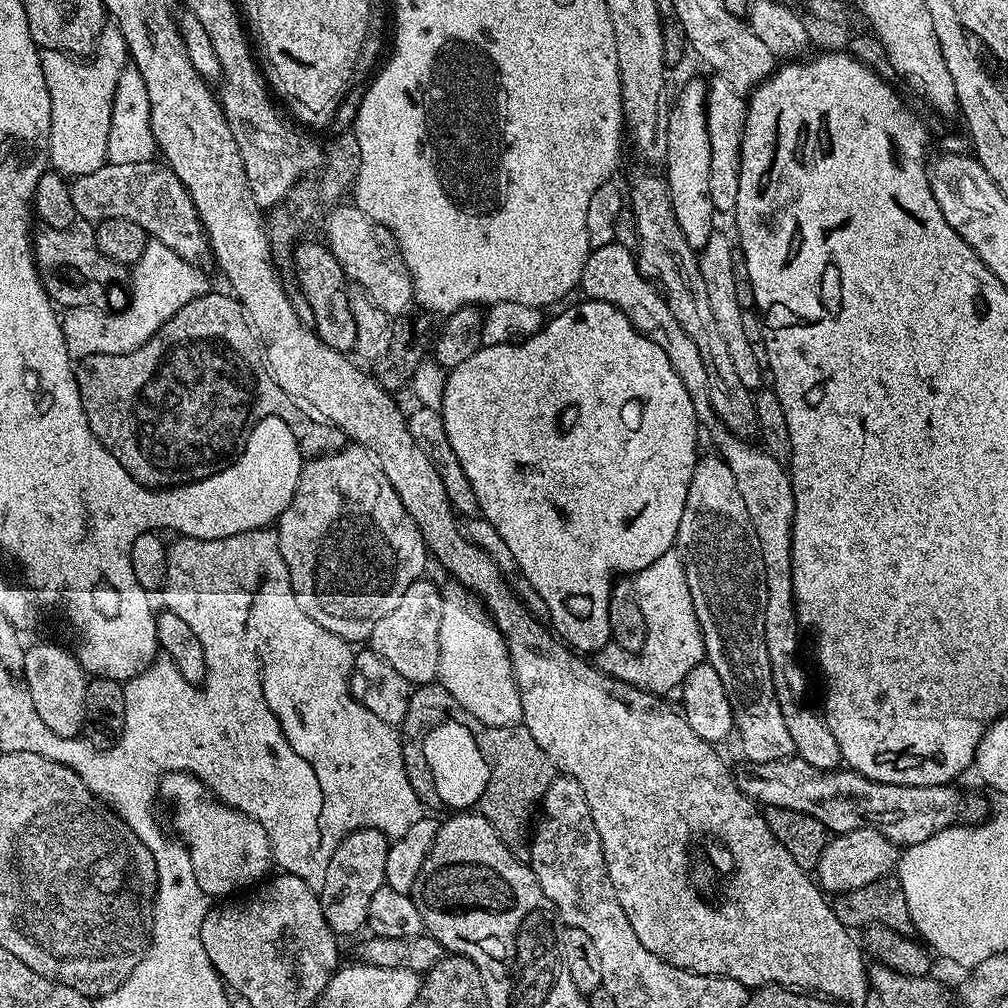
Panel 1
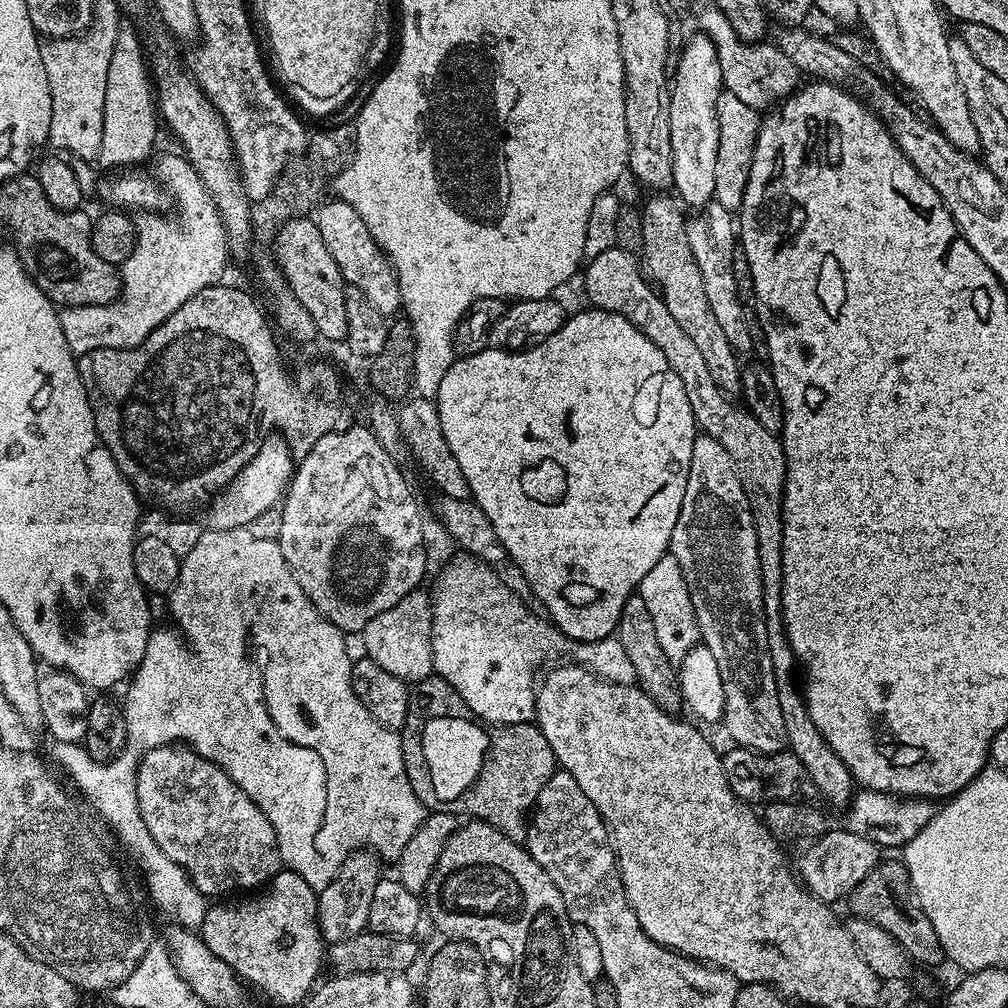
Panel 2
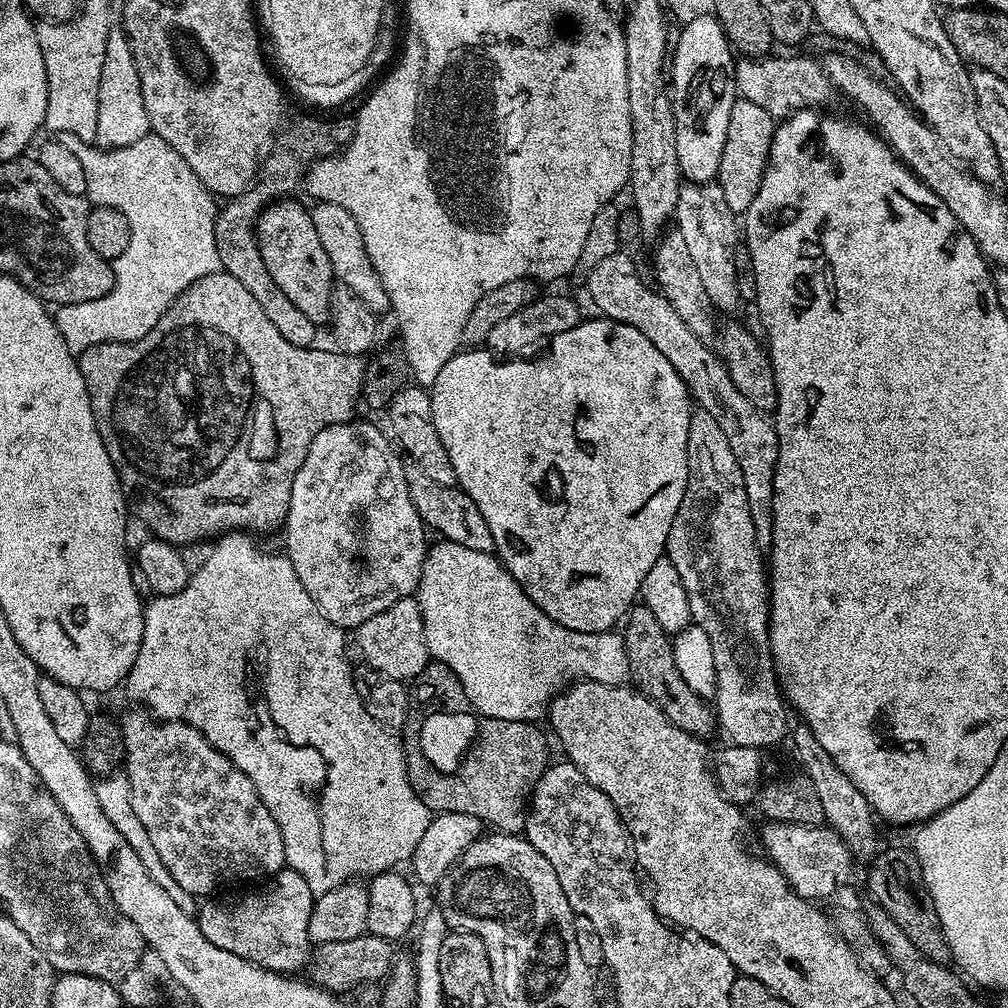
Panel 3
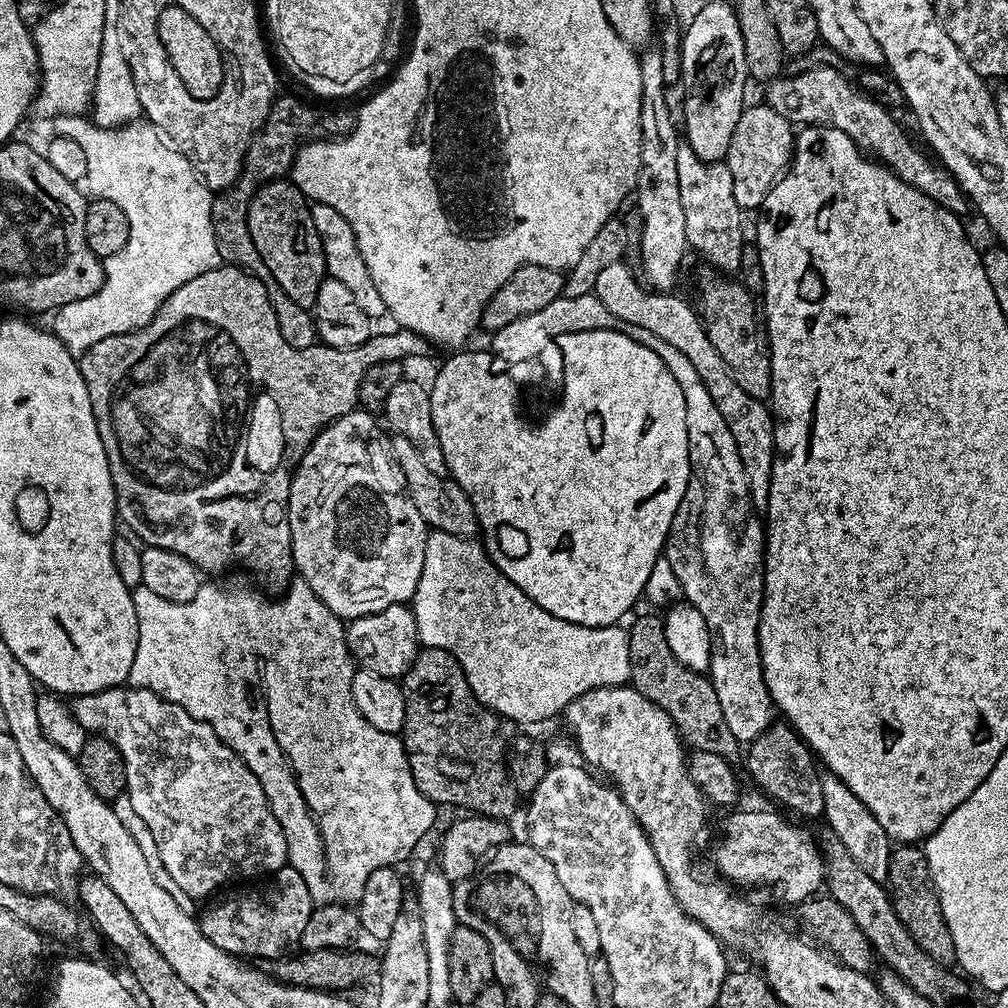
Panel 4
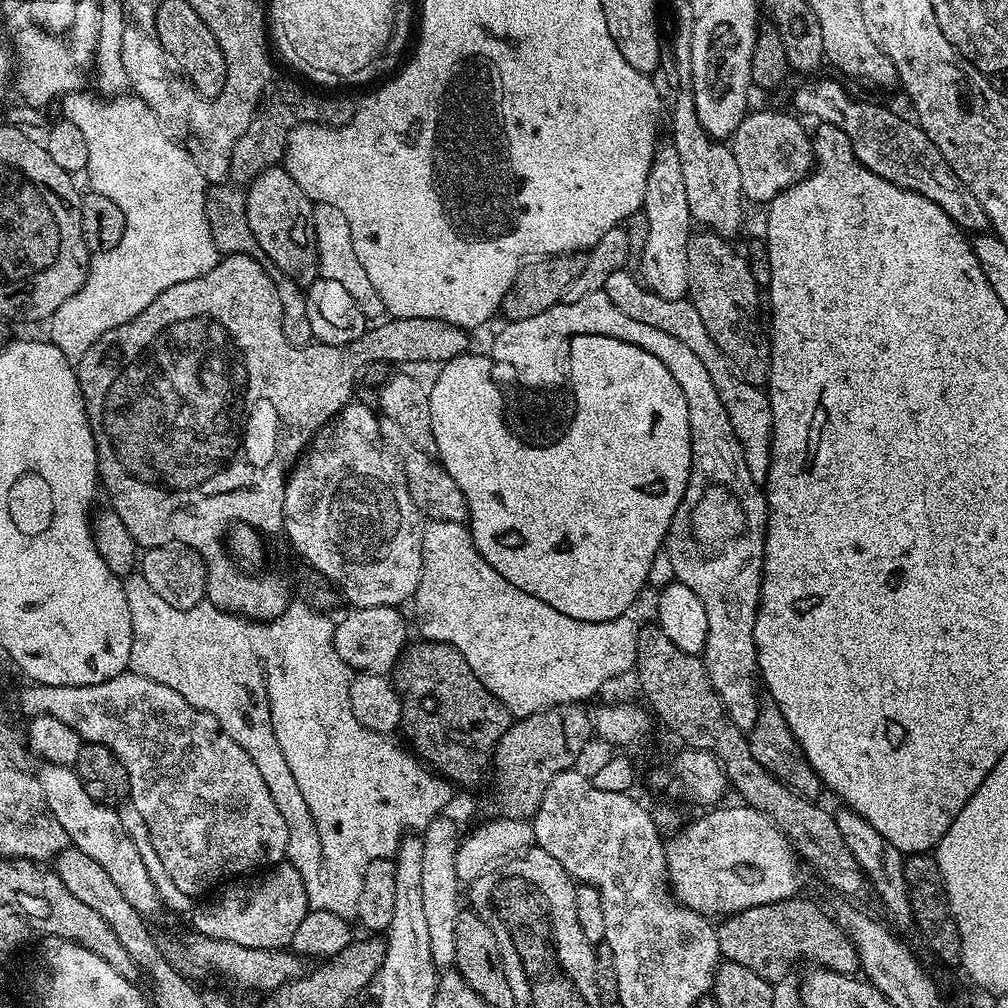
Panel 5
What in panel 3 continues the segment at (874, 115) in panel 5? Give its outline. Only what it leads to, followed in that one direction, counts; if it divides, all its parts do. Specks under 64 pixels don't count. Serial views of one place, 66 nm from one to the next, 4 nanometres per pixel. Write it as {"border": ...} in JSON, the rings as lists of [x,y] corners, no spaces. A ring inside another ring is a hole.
{"border":[[[804,56],[740,58],[736,62],[736,90],[743,99],[762,106],[774,118],[787,118],[805,110],[816,110],[834,94],[834,87],[824,73],[823,63]]]}

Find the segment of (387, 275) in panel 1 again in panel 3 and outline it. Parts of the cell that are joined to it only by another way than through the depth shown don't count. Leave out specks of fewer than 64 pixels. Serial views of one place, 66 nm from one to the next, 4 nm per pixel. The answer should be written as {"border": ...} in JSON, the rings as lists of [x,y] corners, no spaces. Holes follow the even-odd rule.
{"border":[[[316,202],[311,205],[310,211],[314,230],[318,230],[318,238],[322,242],[322,250],[326,250],[326,258],[330,258],[333,277],[343,287],[354,290],[354,294],[358,294],[358,298],[362,298],[362,302],[372,312],[383,314],[384,311],[389,311],[388,295],[382,286],[382,278],[378,278],[366,254],[366,246],[362,242],[362,230],[358,230],[358,222],[354,222],[354,218],[350,218],[350,214],[342,210],[342,206]]]}

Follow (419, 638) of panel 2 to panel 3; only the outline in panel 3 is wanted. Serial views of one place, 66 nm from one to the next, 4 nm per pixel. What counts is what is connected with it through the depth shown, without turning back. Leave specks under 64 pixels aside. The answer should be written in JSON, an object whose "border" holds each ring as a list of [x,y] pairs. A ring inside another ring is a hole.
{"border":[[[414,598],[394,602],[382,614],[374,614],[374,618],[366,618],[354,630],[356,648],[367,667],[378,670],[395,680],[415,681],[416,677],[426,670],[430,663],[426,646],[426,630],[422,622],[420,603]]]}

